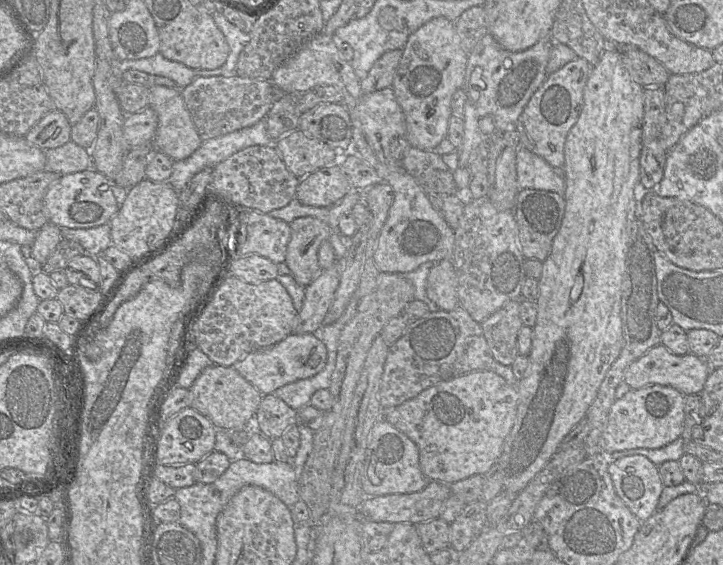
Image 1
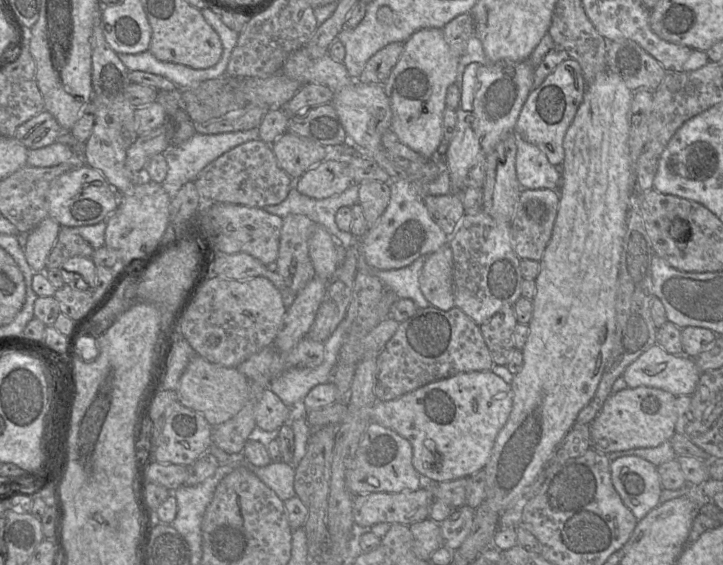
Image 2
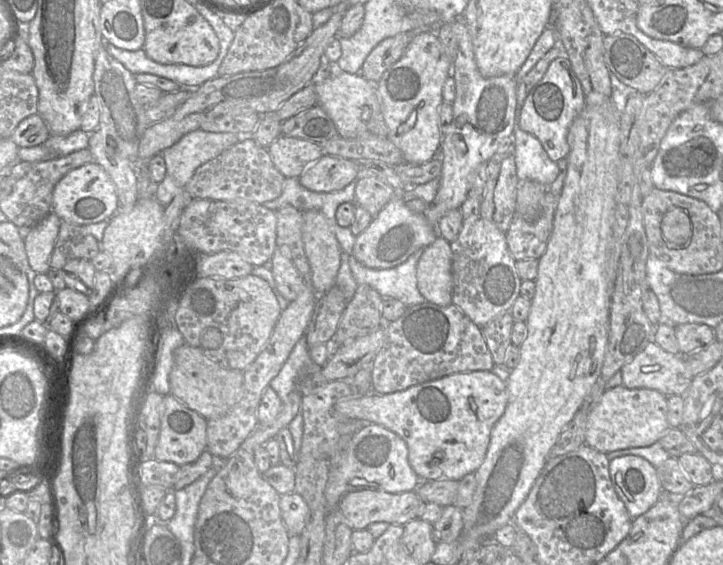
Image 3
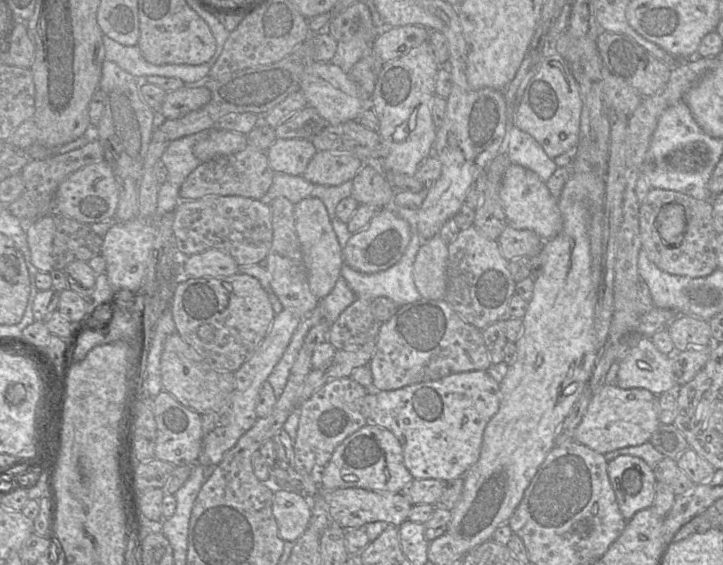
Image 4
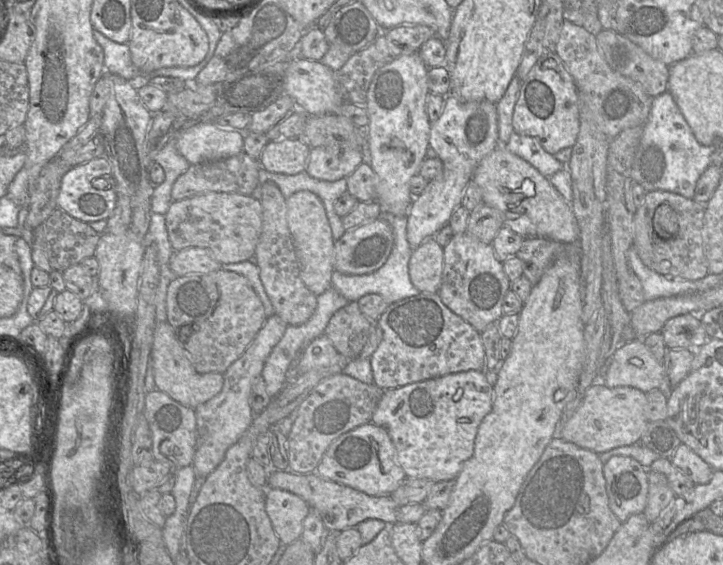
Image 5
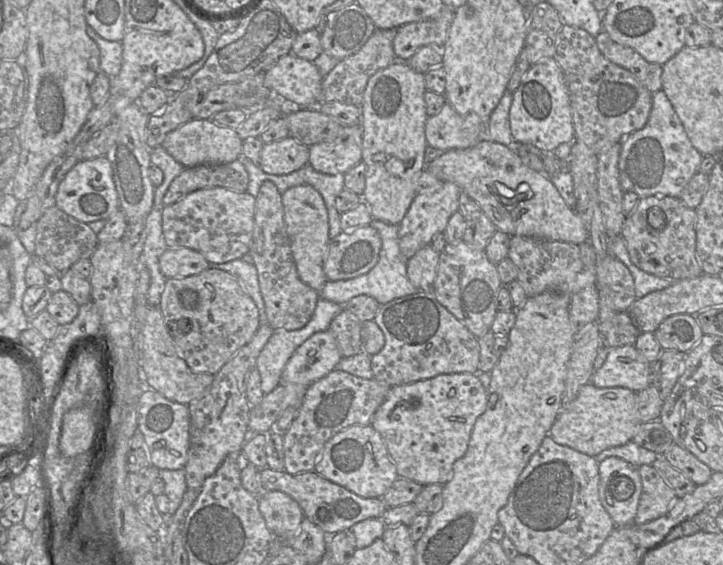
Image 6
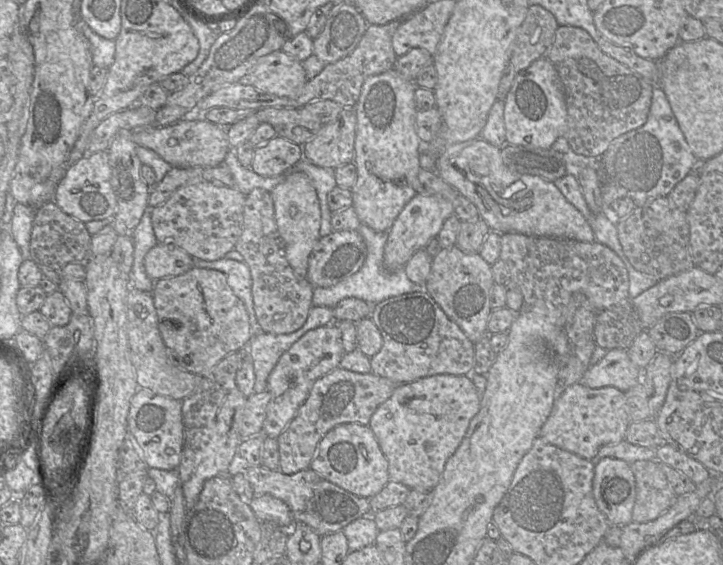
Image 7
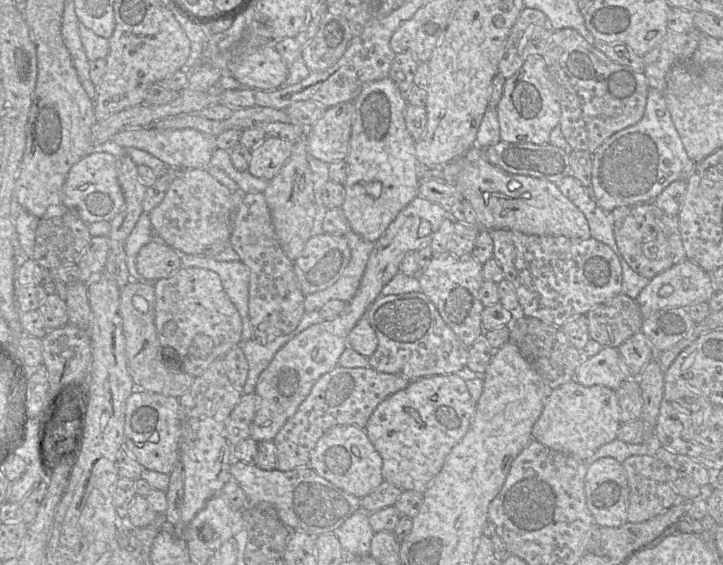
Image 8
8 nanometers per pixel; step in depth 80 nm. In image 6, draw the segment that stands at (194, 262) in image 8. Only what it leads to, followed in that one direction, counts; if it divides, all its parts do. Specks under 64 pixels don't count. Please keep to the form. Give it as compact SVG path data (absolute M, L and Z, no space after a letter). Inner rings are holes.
M236 259L222 264L209 263L209 265L211 268L223 270L233 275L257 306L260 325L268 324L264 300L260 292L258 274L254 264Z

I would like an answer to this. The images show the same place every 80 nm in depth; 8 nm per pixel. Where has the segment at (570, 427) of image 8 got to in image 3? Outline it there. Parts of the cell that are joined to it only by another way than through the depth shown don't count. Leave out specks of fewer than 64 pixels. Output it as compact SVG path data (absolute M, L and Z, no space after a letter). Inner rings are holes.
M622 385L606 389L599 403L587 414L585 443L602 453L650 446L670 427L667 410L667 396L656 390L628 389Z

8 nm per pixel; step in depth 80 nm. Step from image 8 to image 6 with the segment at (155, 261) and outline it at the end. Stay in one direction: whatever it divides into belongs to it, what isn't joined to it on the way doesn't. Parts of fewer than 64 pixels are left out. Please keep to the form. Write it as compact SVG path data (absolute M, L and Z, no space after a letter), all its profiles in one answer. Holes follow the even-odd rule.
M168 248L159 258L161 273L168 278L184 278L209 268L209 262L190 248Z

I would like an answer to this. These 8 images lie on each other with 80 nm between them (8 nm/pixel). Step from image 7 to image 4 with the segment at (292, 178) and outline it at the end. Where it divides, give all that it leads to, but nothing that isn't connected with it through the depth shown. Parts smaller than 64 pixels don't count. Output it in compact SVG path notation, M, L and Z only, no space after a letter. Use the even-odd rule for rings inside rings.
M308 197L294 204L295 229L307 269L309 287L320 300L333 289L344 264L342 248L332 228L325 205L319 198Z

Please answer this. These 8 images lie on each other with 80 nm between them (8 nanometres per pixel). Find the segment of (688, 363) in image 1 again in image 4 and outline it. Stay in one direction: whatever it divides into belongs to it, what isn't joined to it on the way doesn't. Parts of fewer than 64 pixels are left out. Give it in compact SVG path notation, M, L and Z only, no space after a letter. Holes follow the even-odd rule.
M642 337L636 347L619 361L616 385L622 389L644 388L655 395L674 392L679 386L673 371L673 357L661 353L649 338Z

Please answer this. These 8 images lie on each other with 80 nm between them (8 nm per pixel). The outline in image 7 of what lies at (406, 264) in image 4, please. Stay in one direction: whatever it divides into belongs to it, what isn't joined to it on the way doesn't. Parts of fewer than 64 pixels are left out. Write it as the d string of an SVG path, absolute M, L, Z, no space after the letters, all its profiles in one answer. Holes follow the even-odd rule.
M361 224L356 231L358 231L364 238L368 248L368 254L364 264L355 274L345 278L335 285L329 287L315 287L312 296L313 306L334 308L345 298L358 298L371 305L375 305L393 296L422 292L425 290L425 286L418 285L409 280L404 267L399 267L394 270L385 268L383 264L383 255L388 232L375 231L365 224Z

